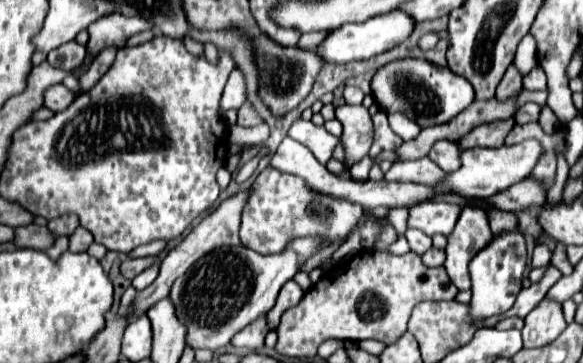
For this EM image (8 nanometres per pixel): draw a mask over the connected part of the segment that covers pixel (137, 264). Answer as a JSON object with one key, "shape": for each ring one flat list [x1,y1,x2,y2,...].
{"shape":[[142,257,142,259,126,259,120,265,120,271,126,279,134,279,138,273,148,269,154,263,154,257]]}

